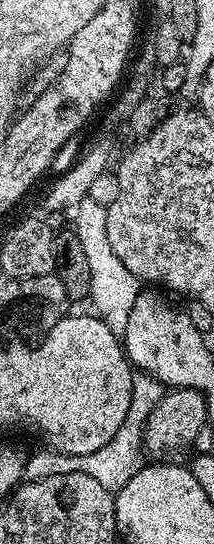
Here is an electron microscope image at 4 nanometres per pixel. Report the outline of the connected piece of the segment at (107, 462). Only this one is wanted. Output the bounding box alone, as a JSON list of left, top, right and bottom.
[23,374,164,494]

